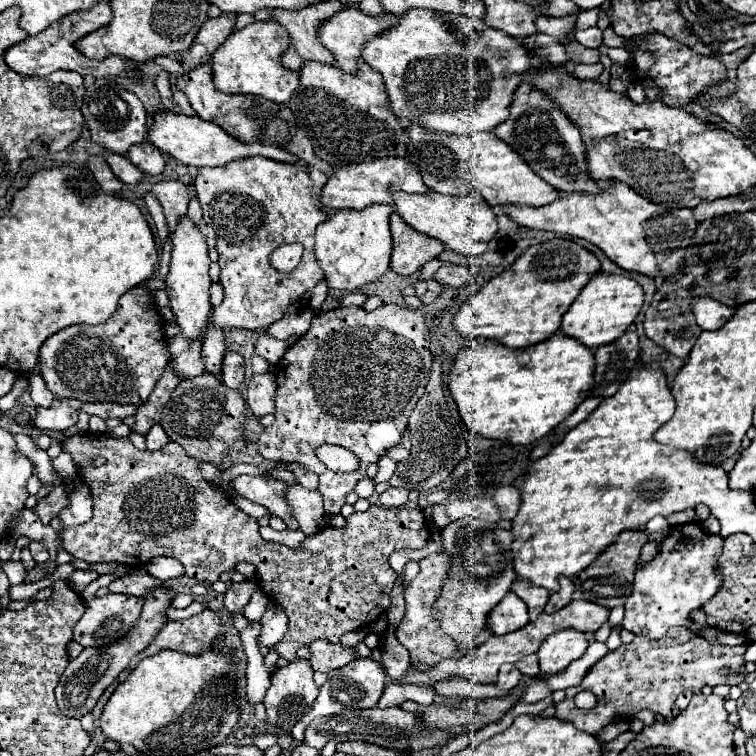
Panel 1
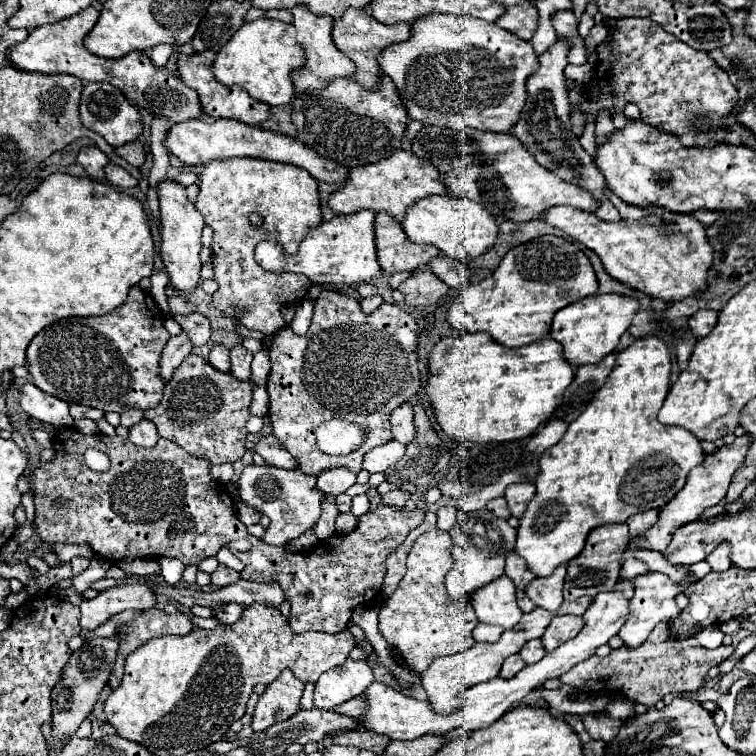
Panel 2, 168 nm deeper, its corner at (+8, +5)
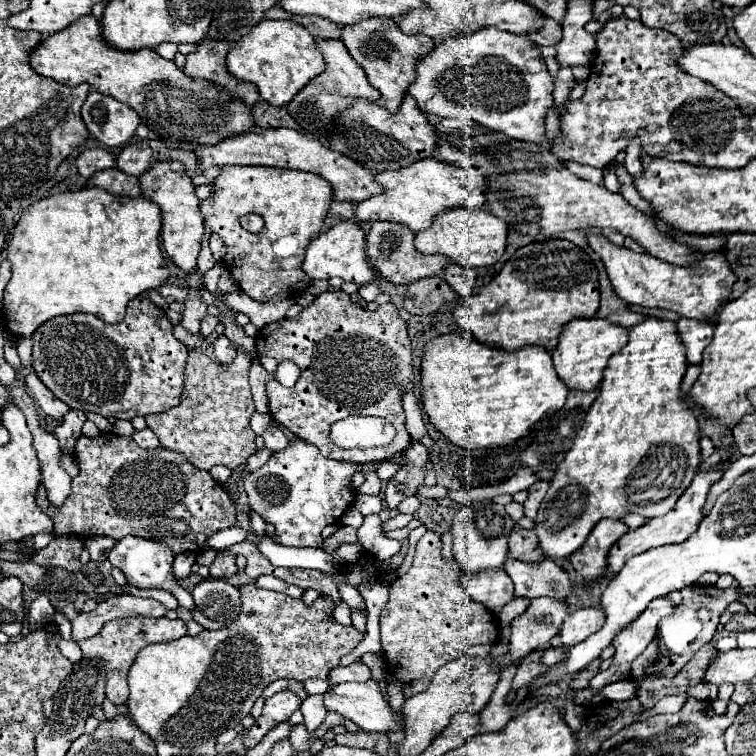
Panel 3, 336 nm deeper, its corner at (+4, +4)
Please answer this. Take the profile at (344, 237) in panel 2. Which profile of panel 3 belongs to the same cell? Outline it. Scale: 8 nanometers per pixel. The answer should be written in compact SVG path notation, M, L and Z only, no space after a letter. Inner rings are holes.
M347 220L347 222L339 222L331 230L313 238L305 252L303 270L311 280L319 280L319 278L329 280L333 276L339 276L345 282L353 282L357 286L373 282L375 272L369 266L367 252L365 252L365 228L355 220Z

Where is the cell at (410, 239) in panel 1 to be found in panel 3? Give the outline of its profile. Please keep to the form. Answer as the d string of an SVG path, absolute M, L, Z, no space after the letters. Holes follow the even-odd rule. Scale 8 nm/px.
M371 222L371 230L367 234L367 256L369 256L369 262L375 268L375 272L381 274L381 278L385 278L393 284L411 284L415 280L443 272L443 268L447 266L447 258L431 256L431 254L423 254L423 252L415 250L413 238L415 238L415 234L403 224Z

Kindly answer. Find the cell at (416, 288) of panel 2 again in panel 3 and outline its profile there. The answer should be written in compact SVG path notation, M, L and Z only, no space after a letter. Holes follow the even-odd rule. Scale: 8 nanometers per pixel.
M441 276L423 278L407 286L405 308L409 314L431 314L441 308L441 304L457 298L457 292Z

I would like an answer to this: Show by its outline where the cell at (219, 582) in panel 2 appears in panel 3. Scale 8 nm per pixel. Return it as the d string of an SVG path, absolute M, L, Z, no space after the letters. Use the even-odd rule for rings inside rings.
M227 552L219 554L219 556L215 558L215 562L211 564L209 572L211 572L213 578L231 578L231 576L235 576L235 574L237 574L235 558L233 558L231 554L227 554Z

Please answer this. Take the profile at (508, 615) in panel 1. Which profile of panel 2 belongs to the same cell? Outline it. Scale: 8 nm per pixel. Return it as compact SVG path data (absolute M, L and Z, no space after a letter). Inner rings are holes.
M501 575L499 579L487 583L487 587L475 591L475 595L471 595L471 601L479 623L491 623L511 629L523 615L515 601L515 585L507 575Z

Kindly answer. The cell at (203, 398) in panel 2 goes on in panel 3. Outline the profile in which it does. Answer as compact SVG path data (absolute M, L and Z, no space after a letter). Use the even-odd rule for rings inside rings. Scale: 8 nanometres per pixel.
M191 350L185 362L181 402L163 414L145 416L147 426L157 434L161 446L185 454L187 460L201 470L211 470L217 464L233 470L255 454L255 434L249 428L249 418L255 410L247 380L249 366L251 360L247 360L243 352L237 352L231 364L217 364L207 354Z

